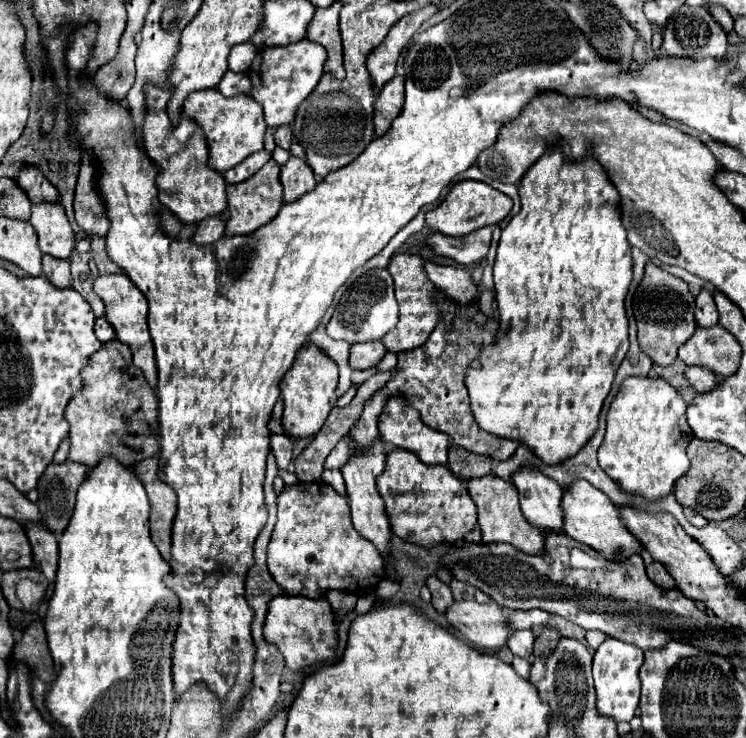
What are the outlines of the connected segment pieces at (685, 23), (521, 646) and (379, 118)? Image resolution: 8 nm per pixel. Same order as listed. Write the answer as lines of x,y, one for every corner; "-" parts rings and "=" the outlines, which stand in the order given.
685,4
685,8
681,8
681,12
677,12
677,16
673,16
673,20
669,20
669,26
665,26
665,36
663,36
663,46
661,46
661,54
663,56
677,56
683,58
687,56
687,52
693,58
705,58
711,56
715,60
725,58
727,54
727,34
723,32
723,28
711,18
711,14
705,12
705,8
697,6
691,8
=
515,630
507,642
509,650
513,652
513,656
519,658
533,658
533,646
535,646
535,636
531,630
=
395,76
393,80
389,80
389,84
385,84
385,88
379,92
377,102
375,102
375,134
383,136
393,120
399,116
399,112
403,110
403,100
405,100
405,90
403,90
403,78

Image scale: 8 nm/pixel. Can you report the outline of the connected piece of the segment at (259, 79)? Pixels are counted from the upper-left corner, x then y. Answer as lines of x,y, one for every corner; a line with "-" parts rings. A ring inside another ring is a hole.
307,38
287,46
265,46
259,50
249,70
249,78
253,82
251,96
263,106
265,122
271,128
293,122
299,104
313,92
319,78
323,76
325,60
327,60
325,48
321,48
321,44
311,42

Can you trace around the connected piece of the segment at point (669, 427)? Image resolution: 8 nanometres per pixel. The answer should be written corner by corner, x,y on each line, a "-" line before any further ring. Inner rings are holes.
627,376
607,412
607,432
599,448
599,466
615,482
619,482
625,492
641,494
649,500
667,496
673,490
675,480
689,470
689,458
685,454
685,448
693,438
693,432
685,420
685,408
685,400
667,380
651,376

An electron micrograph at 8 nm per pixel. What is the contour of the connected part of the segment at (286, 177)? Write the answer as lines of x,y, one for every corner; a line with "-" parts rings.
291,156
289,162
281,166
281,184
283,184
283,200
293,202
301,198
305,192
313,190
317,180
305,160

